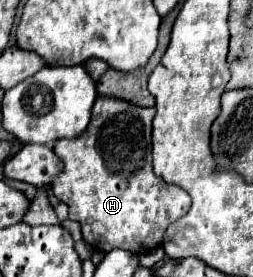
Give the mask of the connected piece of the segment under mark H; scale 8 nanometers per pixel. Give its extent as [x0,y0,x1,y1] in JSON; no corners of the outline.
[51,97,191,255]

